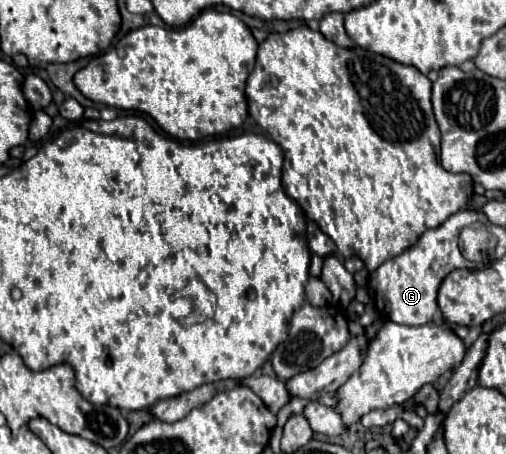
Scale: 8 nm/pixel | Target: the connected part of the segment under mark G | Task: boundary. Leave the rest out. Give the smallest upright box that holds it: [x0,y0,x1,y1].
[376,211,488,325]

